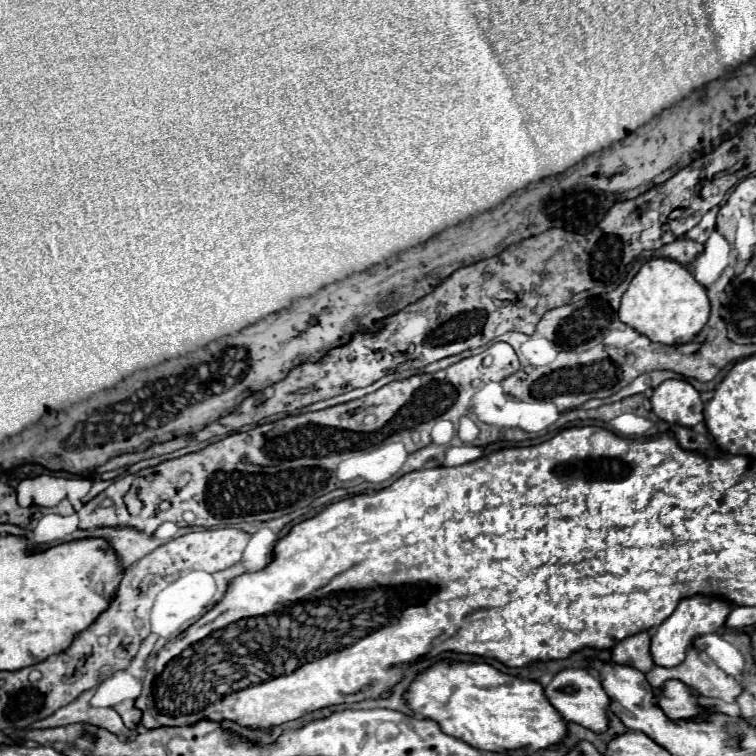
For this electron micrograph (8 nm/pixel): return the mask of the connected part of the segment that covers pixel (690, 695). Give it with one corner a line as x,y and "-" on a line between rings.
665,681
655,689
655,697
669,719
699,719
701,707
695,703
695,693
681,681

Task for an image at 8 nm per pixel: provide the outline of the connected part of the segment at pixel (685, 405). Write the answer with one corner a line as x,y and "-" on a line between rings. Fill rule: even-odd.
687,379
663,381
651,395
653,413
683,427
695,427
703,421
703,401
699,391

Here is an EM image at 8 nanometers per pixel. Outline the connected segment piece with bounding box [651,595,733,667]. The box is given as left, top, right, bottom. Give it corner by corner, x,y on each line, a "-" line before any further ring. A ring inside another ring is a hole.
693,595
683,599
677,609
671,613
671,617
667,617
661,625
657,625
657,629
651,635
651,655
655,665
663,665
663,667
675,667
685,659
685,653
689,649
689,645
695,641
695,637
705,635
705,633
717,633
727,615
733,609
731,601
721,599
721,597
713,597
713,595

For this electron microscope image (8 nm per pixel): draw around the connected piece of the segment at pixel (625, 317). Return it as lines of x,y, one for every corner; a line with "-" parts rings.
665,257
641,265
621,297
619,319
655,343
681,345
693,341
709,319
707,289
681,263

